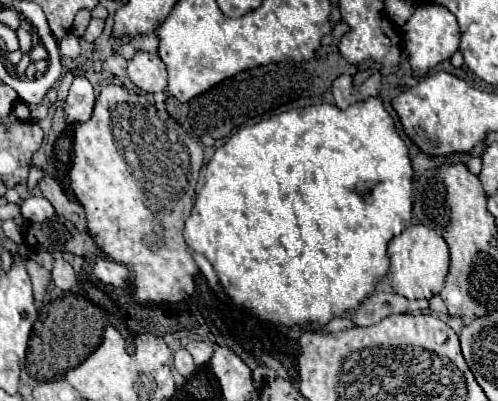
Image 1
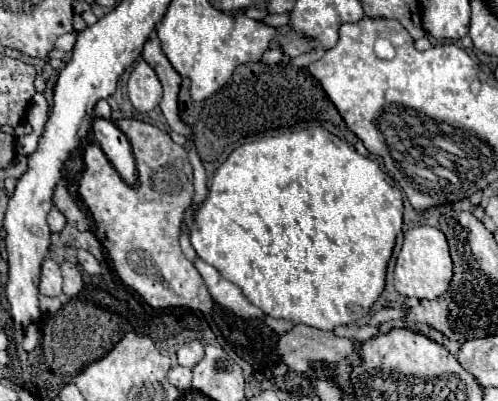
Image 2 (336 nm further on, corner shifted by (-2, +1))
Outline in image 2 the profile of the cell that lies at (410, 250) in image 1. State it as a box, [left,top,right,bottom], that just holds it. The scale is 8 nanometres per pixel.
[395,225,453,299]

